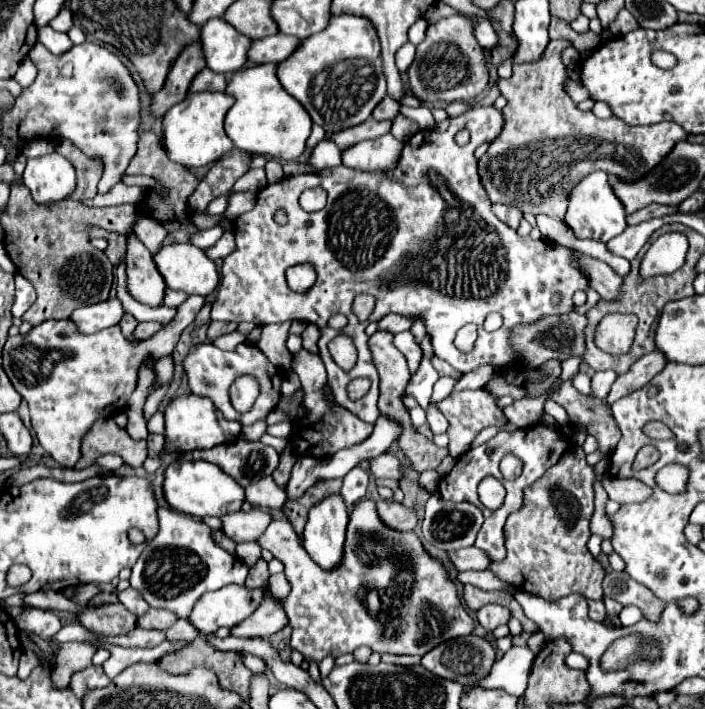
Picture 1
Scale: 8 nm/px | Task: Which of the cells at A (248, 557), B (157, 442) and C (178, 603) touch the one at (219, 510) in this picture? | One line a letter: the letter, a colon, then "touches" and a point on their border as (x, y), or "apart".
A: apart
B: apart
C: touches (185, 512)

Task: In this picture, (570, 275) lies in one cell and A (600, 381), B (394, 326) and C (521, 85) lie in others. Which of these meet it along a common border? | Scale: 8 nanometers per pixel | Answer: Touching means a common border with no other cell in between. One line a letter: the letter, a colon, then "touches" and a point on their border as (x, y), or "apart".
A: apart
B: touches (396, 313)
C: touches (482, 183)

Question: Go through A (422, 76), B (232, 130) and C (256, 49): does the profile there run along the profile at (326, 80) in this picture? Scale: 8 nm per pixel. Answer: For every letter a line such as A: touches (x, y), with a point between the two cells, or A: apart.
A: apart
B: touches (293, 96)
C: touches (291, 54)

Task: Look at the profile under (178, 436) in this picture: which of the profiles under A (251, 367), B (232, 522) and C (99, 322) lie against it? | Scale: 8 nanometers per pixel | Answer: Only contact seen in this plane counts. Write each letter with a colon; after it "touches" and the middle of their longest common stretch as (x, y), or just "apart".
A: touches (217, 408)
B: apart
C: apart

